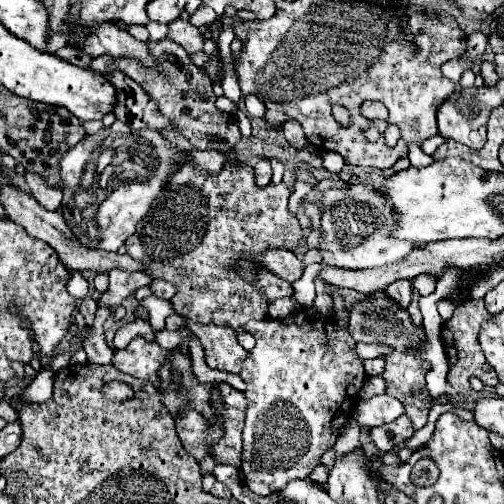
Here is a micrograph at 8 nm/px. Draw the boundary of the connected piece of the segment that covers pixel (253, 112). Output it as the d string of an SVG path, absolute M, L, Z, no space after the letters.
M246 96L246 108L248 108L248 114L250 116L264 116L264 102L260 100L260 98L256 98L256 96Z

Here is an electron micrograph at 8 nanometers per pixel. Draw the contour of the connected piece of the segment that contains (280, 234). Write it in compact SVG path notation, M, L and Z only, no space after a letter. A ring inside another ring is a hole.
M238 160L228 162L220 174L208 176L200 174L192 162L184 162L184 166L180 166L180 170L176 170L168 180L168 190L164 190L162 200L148 210L148 218L142 218L140 226L136 226L138 232L126 240L126 250L134 260L148 268L152 278L162 278L176 286L176 294L170 300L176 314L200 324L218 324L238 330L248 320L264 320L268 316L268 298L276 300L292 296L290 282L274 276L266 268L260 268L260 280L254 282L246 282L228 270L230 264L254 266L248 258L268 248L292 250L298 246L302 228L288 210L288 198L290 190L284 182L278 186L268 184L266 188L258 188L252 168Z

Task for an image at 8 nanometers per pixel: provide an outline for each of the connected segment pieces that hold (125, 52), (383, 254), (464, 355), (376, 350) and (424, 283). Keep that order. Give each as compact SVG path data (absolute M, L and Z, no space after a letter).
M100 24L96 26L96 30L90 30L90 32L92 36L86 38L82 46L90 58L98 58L104 54L112 58L136 58L140 64L160 72L160 66L158 62L154 62L148 46L132 38L126 30L118 28L116 24Z
M360 184L342 190L330 188L322 200L322 226L320 226L322 236L318 244L324 262L336 268L362 270L392 264L406 258L408 252L416 248L416 244L406 240L394 240L388 236L390 228L394 226L392 222L396 220L394 216L390 216L388 210L390 208L382 204L380 196L372 186Z
M470 300L470 302L464 302L460 304L452 318L448 322L444 322L442 326L442 342L444 342L444 348L446 348L446 356L448 356L448 364L450 364L450 372L448 372L448 382L450 386L458 388L460 394L464 394L466 398L474 396L474 390L470 388L468 384L468 378L470 376L476 376L484 382L484 386L496 386L498 384L498 378L492 370L492 366L488 366L486 358L484 358L484 352L478 344L478 332L480 332L480 324L484 320L488 320L490 314L488 310L484 308L484 302L482 300Z
M358 342L356 344L356 353L362 360L366 360L366 358L386 356L386 354L390 354L390 348L388 348L388 346L376 346L376 344L364 344L364 342Z
M418 274L410 282L412 282L412 290L416 290L420 296L428 296L436 288L436 278L432 274Z

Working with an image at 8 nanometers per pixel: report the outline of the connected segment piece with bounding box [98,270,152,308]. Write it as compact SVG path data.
M112 270L110 274L110 286L108 290L100 296L98 306L100 308L116 308L120 306L120 302L136 292L142 286L150 286L152 278L144 272L126 272L126 270Z

